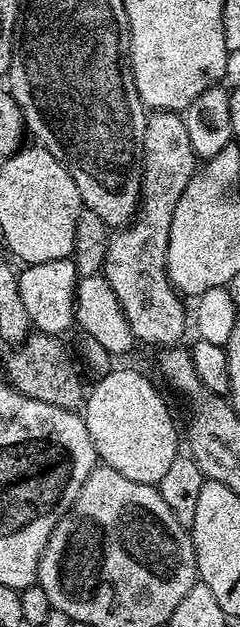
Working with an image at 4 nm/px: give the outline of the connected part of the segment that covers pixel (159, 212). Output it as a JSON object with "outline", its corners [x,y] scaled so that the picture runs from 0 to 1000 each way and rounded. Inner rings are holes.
{"outline":[[[629,175],[608,187],[592,226],[592,314],[575,335],[550,359],[463,373],[417,437],[467,455],[467,467],[483,467],[500,493],[517,493],[563,542],[579,549],[629,547],[654,557],[725,553],[771,531],[775,515],[783,522],[783,490],[775,496],[763,472],[700,442],[692,411],[717,344],[750,308],[783,301],[813,271],[817,249],[758,183],[733,177]]]}

